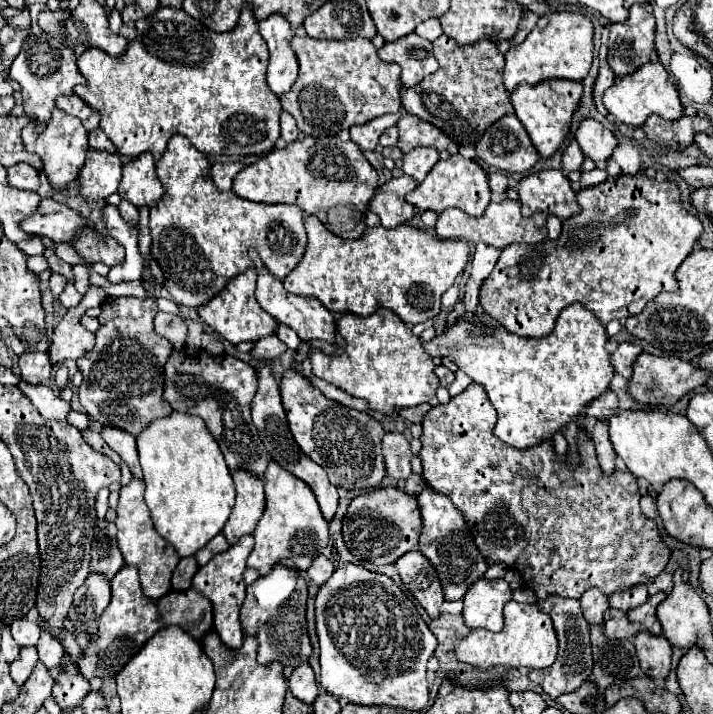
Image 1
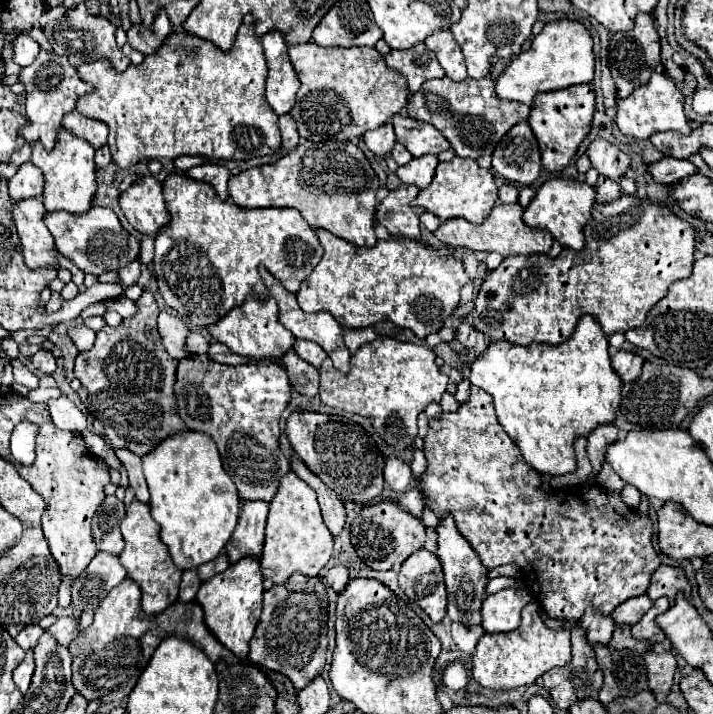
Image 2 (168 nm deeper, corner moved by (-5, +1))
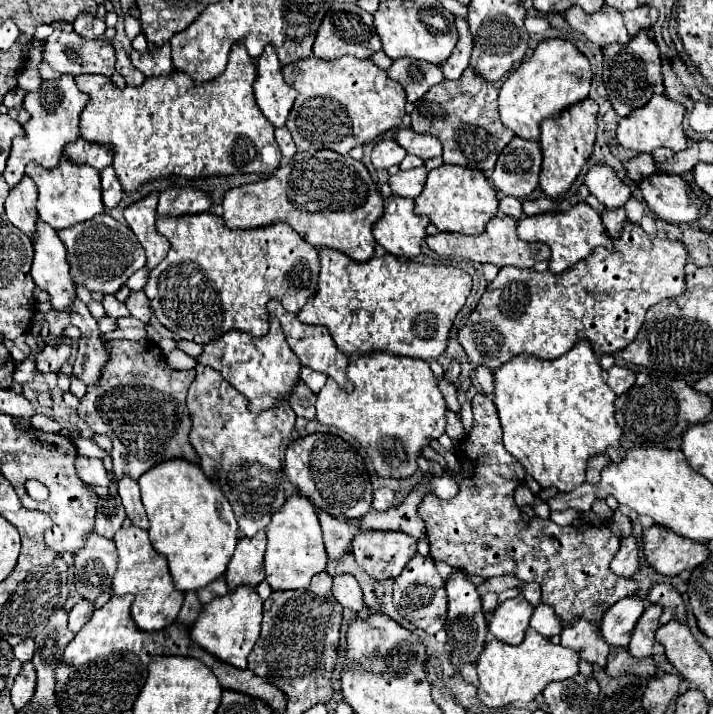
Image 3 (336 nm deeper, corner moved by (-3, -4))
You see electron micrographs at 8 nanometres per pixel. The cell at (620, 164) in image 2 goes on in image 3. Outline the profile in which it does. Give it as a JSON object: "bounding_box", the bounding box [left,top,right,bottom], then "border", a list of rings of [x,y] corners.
{"bounding_box":[584,165,630,209],"border":[[[592,165],[584,177],[584,183],[588,185],[590,193],[596,195],[596,199],[608,209],[622,207],[630,197],[630,187],[608,165]]]}

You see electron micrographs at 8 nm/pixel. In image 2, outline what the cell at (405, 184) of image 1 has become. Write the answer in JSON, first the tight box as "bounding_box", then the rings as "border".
{"bounding_box":[376,184,422,240],"border":[[[400,184],[396,190],[380,202],[376,220],[386,226],[392,236],[404,236],[410,240],[420,240],[420,214],[422,210],[412,206],[412,200],[418,196],[416,186]]]}

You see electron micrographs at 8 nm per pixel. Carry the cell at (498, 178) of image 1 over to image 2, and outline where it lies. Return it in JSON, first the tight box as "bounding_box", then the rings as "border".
{"bounding_box":[498,184,518,204],"border":[[[504,184],[498,190],[498,196],[500,196],[502,204],[516,204],[518,202],[518,188],[514,184]]]}

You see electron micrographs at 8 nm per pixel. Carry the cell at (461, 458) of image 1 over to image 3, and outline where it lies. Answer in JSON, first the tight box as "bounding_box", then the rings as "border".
{"bounding_box":[418,393,638,627],"border":[[[484,393],[474,395],[472,399],[474,425],[472,431],[458,443],[458,469],[444,469],[446,475],[458,483],[458,493],[452,499],[440,499],[438,495],[426,493],[418,505],[418,513],[426,523],[426,533],[430,541],[430,557],[434,561],[444,561],[452,569],[464,569],[470,575],[480,575],[482,579],[498,577],[498,575],[514,575],[520,581],[534,581],[542,589],[542,601],[556,611],[556,617],[564,627],[574,623],[576,619],[586,621],[602,621],[608,607],[612,607],[618,599],[634,595],[638,591],[638,583],[634,579],[620,577],[610,571],[610,561],[620,549],[620,537],[612,533],[608,525],[590,525],[586,531],[576,527],[560,527],[550,519],[524,519],[520,507],[514,503],[514,491],[524,483],[526,473],[512,455],[508,455],[502,443],[502,427],[498,419],[498,411],[492,399]]]}

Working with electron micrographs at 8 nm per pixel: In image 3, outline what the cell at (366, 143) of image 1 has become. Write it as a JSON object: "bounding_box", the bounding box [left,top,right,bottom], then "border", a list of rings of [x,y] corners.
{"bounding_box":[372,139,406,169],"border":[[[380,139],[372,149],[372,165],[376,169],[388,169],[398,165],[406,157],[406,151],[394,139]]]}

